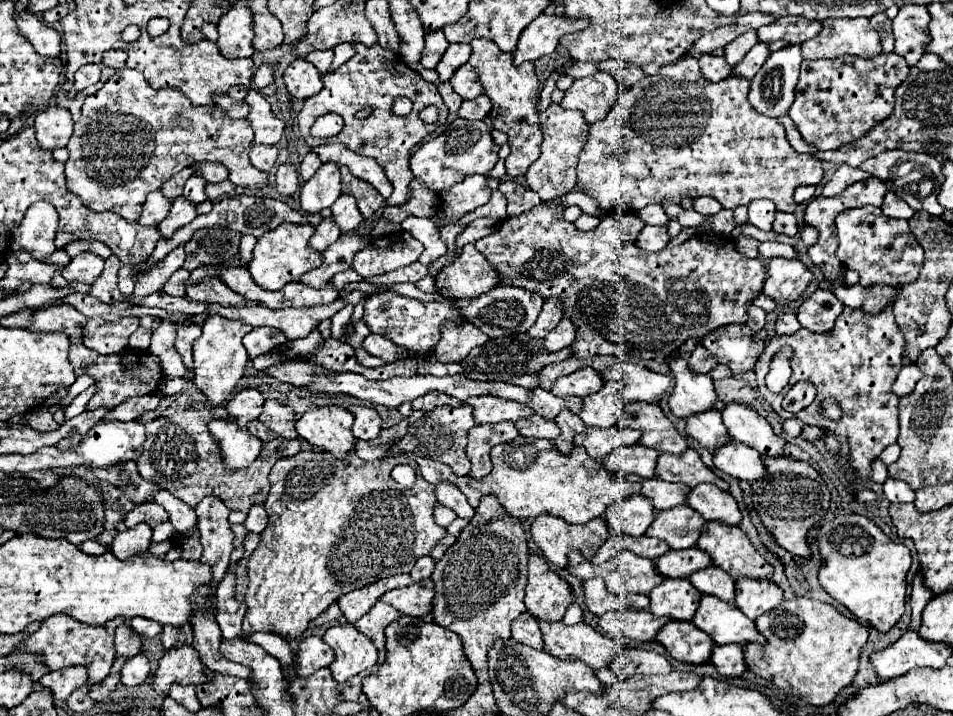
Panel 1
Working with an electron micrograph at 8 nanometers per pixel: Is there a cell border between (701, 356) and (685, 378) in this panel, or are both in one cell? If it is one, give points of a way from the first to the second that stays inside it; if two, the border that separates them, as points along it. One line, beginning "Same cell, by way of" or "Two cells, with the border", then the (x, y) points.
Two cells, with the border (690, 354), (689, 367), (693, 371), (695, 371), (695, 373), (708, 374)

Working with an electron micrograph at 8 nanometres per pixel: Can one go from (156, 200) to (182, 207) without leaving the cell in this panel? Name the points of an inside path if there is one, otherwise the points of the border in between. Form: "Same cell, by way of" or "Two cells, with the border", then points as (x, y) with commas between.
Two cells, with the border (158, 228), (158, 226), (165, 220), (165, 217), (169, 216), (170, 210), (172, 209), (172, 200)

